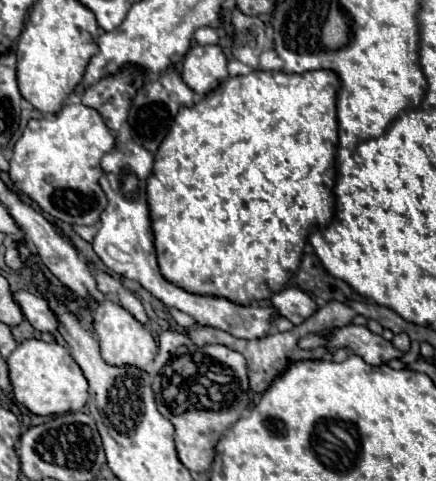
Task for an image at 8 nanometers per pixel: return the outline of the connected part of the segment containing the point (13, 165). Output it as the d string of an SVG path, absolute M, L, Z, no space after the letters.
M68 104L62 112L54 116L46 116L40 120L30 120L22 138L14 144L12 158L10 158L10 178L16 184L18 192L30 196L40 204L40 208L66 224L98 224L102 210L106 210L106 194L98 184L102 176L102 154L114 150L116 138L102 120L102 116L84 104Z

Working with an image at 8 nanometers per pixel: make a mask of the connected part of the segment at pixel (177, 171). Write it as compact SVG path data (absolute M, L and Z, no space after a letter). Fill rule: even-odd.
M256 70L244 76L234 76L224 80L216 90L204 96L192 108L180 108L174 118L174 126L158 148L154 160L154 174L148 180L148 204L154 228L154 246L158 252L158 266L166 280L182 286L194 294L224 296L238 304L252 304L268 300L272 294L284 288L292 274L300 268L300 254L308 242L314 228L324 228L334 218L334 182L336 182L336 148L338 148L338 118L336 118L336 92L340 90L340 80L332 70L310 70L304 74L286 72L266 72Z

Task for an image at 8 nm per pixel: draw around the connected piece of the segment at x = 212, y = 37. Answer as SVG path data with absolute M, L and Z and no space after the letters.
M198 28L196 34L194 34L194 40L200 44L200 46L212 46L212 44L218 44L218 32L214 28Z

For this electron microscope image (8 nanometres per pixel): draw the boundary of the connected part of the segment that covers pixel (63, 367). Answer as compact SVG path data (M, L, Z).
M34 338L24 340L10 354L8 368L16 402L26 406L32 414L50 416L50 414L76 412L88 400L88 382L66 346Z

